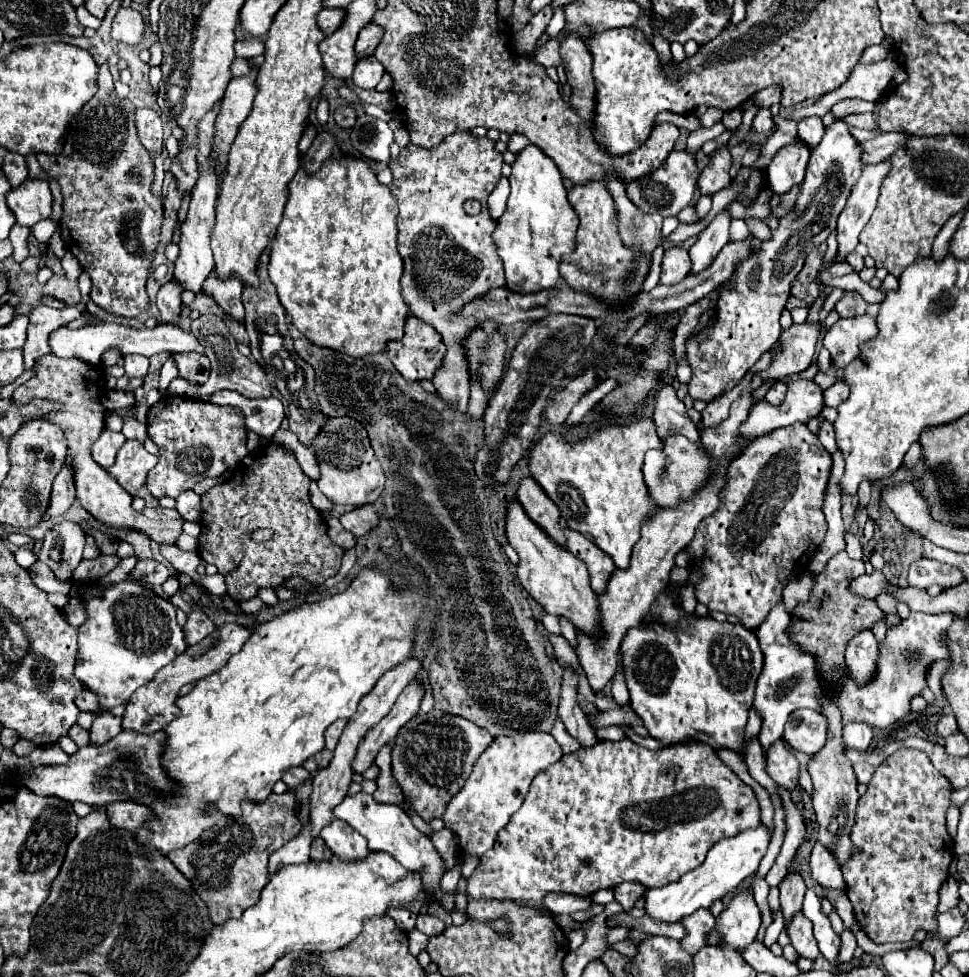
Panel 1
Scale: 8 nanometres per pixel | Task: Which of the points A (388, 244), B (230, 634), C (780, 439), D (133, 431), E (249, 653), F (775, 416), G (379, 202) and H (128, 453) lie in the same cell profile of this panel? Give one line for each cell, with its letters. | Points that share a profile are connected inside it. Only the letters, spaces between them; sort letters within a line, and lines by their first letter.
A G
B
C
D
E
F
H

